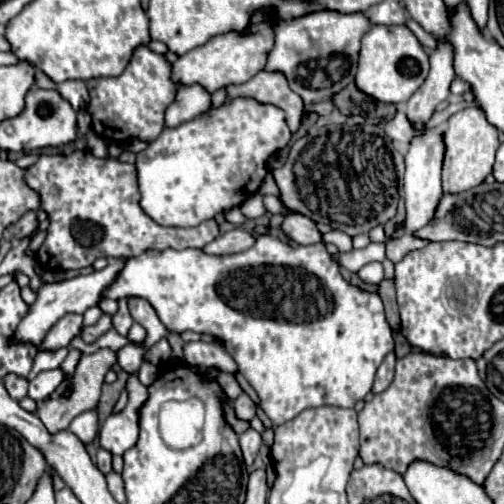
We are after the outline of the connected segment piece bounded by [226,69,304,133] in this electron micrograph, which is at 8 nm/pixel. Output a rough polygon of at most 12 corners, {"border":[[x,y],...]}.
{"border":[[262,69],[246,83],[228,85],[242,95],[286,111],[290,131],[300,129],[304,105],[282,73]]}

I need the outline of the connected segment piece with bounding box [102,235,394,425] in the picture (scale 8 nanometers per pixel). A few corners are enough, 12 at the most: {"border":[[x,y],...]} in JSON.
{"border":[[324,243],[146,251],[110,299],[226,345],[278,425],[394,351]]}

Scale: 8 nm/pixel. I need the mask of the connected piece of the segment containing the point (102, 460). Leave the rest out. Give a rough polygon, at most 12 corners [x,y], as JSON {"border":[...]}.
{"border":[[98,451],[98,469],[104,475],[112,471],[112,455]]}

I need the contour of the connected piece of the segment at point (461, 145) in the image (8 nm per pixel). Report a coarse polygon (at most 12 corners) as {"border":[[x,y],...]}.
{"border":[[478,107],[448,119],[444,193],[492,173],[498,133]]}

